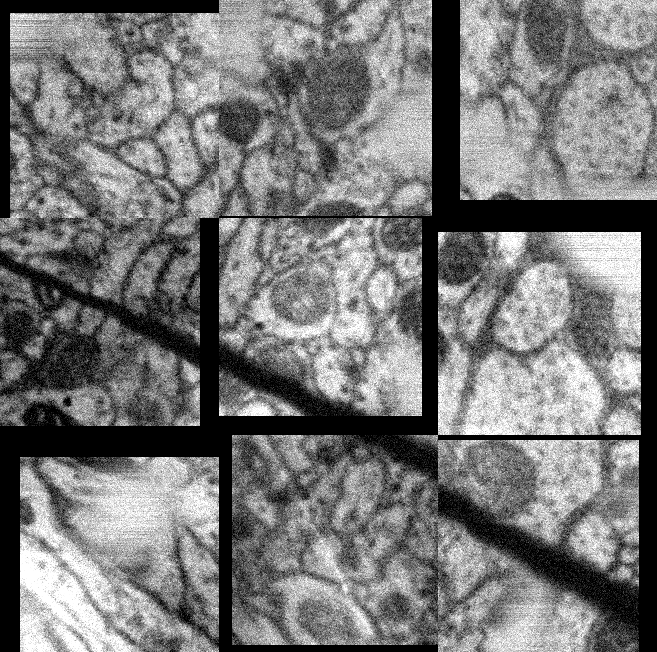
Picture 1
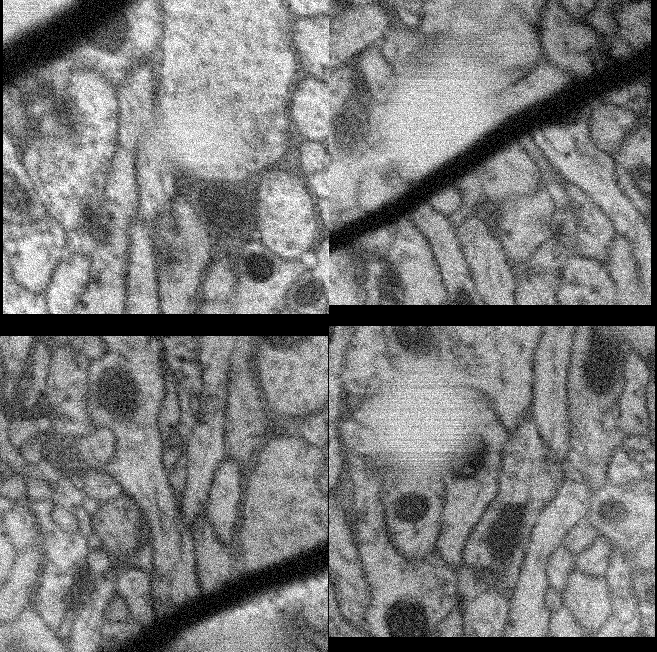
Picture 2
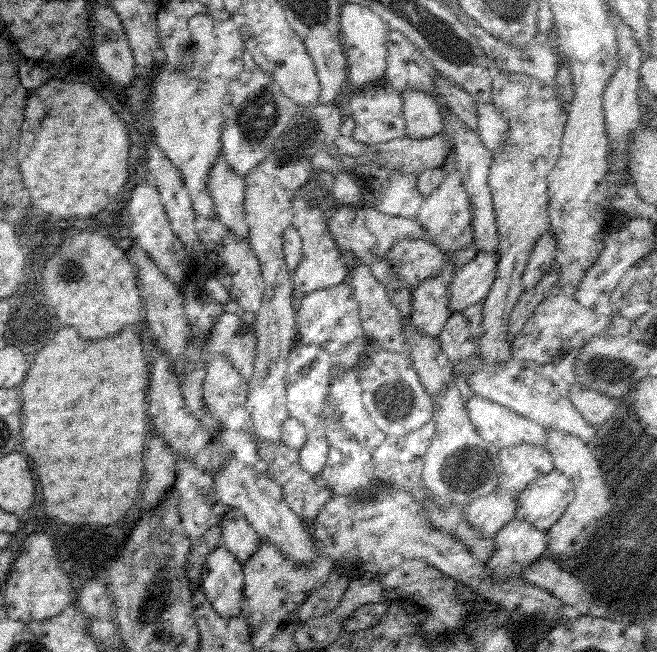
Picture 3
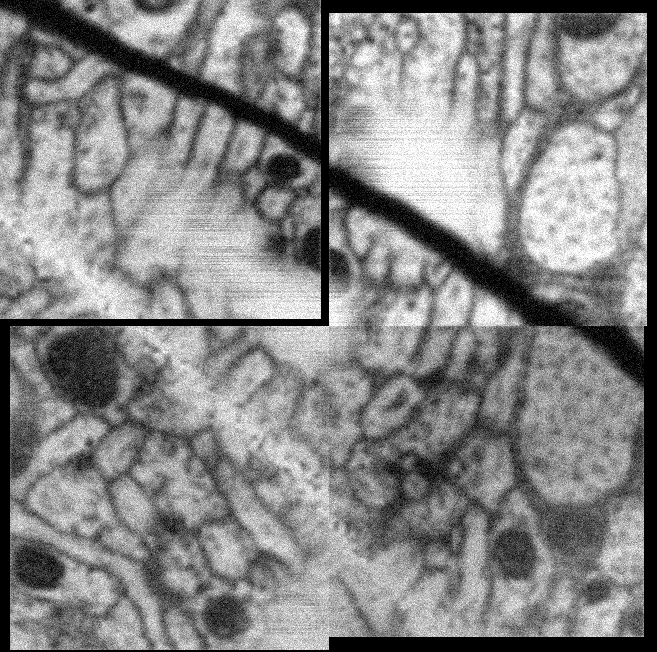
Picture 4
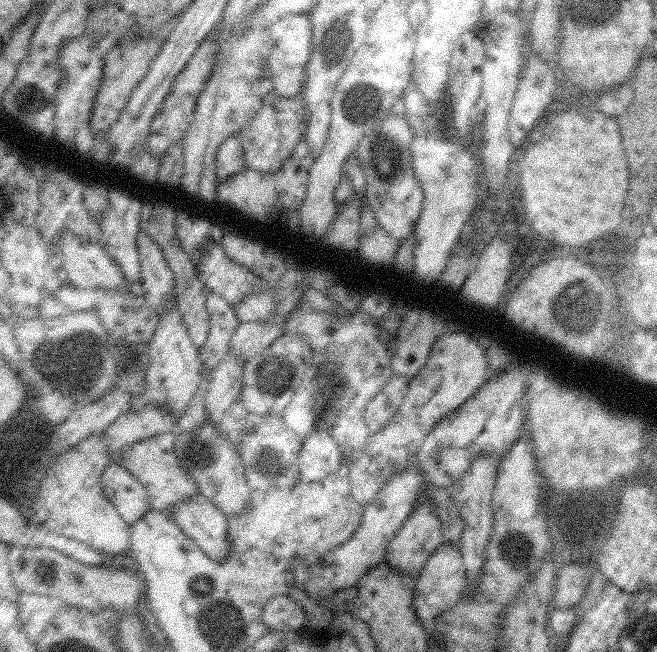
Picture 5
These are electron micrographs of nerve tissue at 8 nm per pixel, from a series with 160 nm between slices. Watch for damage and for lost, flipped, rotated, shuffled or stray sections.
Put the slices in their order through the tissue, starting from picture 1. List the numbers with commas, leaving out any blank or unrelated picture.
1, 3, 5, 4, 2

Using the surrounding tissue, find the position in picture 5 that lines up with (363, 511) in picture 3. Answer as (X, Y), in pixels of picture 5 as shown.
(300, 495)

